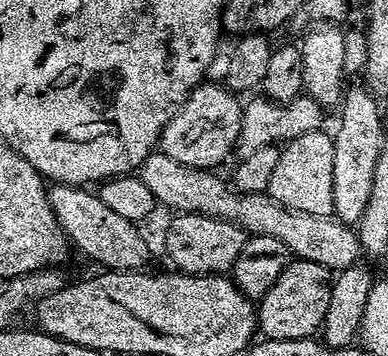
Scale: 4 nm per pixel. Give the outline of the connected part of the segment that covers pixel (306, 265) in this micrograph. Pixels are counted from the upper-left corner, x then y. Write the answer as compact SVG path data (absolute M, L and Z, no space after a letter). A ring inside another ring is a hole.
M298 258L281 270L281 278L257 304L257 328L268 340L305 340L322 329L325 310L329 310L332 273L317 262Z

